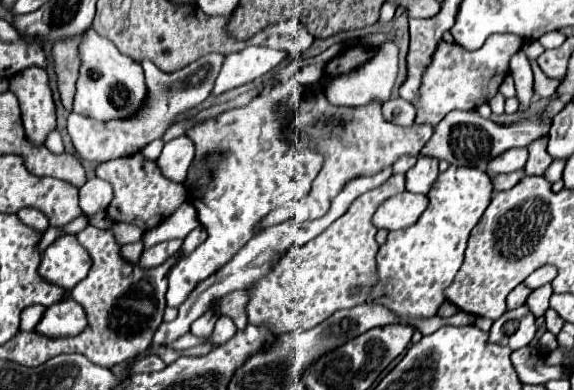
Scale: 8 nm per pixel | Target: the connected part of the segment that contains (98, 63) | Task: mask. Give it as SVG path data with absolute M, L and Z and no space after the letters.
M88 28L82 36L82 42L78 46L80 56L80 76L76 82L76 98L74 98L74 112L94 118L94 120L114 120L114 118L126 118L132 116L144 96L146 96L146 84L144 84L144 70L140 62L134 62L132 58L118 52L118 48L108 40L96 34L94 28Z

